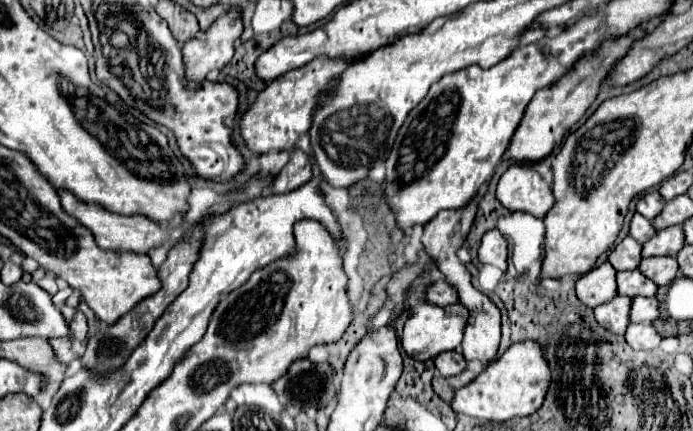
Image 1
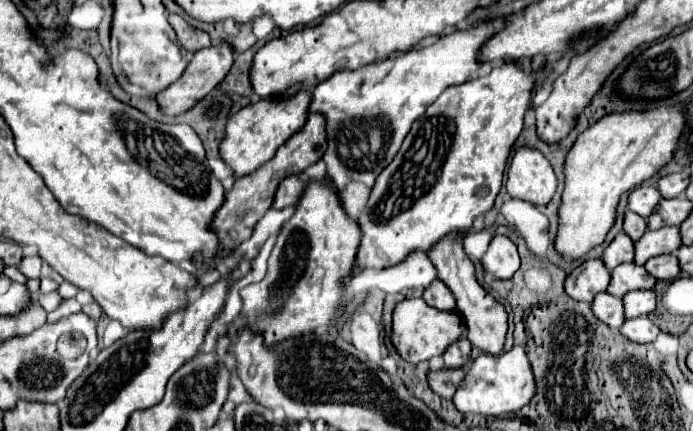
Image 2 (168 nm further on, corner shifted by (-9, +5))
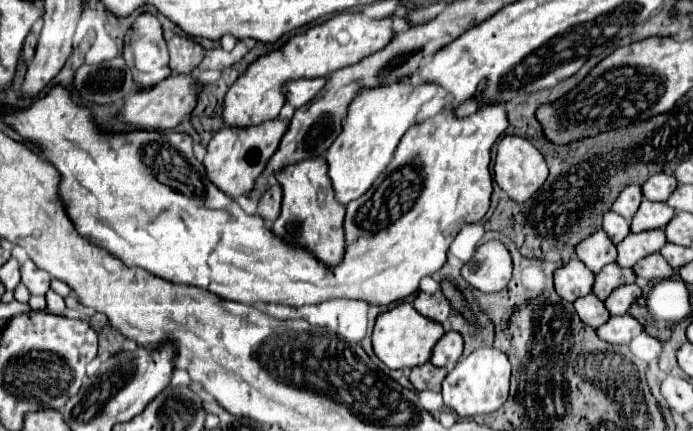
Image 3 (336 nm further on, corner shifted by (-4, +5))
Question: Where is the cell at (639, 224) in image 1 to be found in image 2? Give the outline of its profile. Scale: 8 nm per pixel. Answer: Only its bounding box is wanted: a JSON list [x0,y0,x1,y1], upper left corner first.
[623,211,647,241]

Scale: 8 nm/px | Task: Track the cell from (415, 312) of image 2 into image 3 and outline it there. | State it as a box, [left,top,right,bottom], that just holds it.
[372,301,444,369]

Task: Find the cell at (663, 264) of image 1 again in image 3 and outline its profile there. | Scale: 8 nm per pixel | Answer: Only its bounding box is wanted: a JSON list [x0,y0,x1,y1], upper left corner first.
[632,253,674,281]

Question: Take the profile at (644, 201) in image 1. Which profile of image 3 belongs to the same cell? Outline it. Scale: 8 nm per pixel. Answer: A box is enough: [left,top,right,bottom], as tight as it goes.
[612,185,642,221]

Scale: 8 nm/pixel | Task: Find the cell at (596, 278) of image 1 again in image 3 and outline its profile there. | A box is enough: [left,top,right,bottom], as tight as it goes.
[554,259,594,301]

